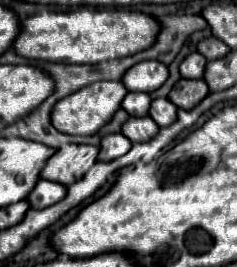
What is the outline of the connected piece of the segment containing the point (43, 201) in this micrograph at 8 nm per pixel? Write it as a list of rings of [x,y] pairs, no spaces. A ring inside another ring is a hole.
[[[38,180],[38,186],[34,186],[34,190],[28,194],[26,200],[30,202],[30,208],[46,208],[60,202],[64,196],[66,196],[66,188],[58,186],[58,182]]]

